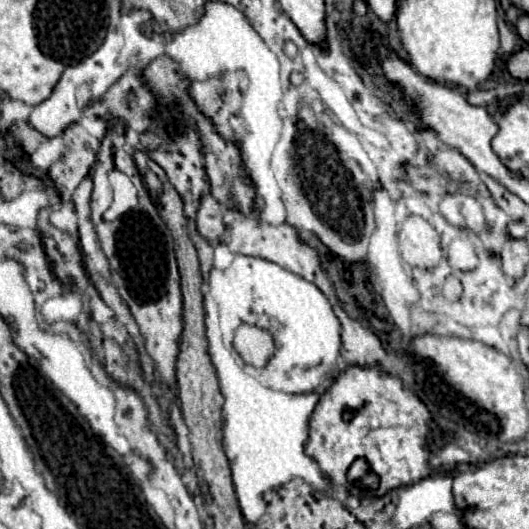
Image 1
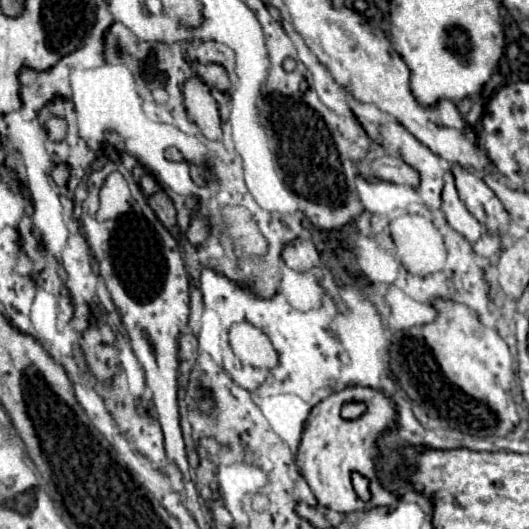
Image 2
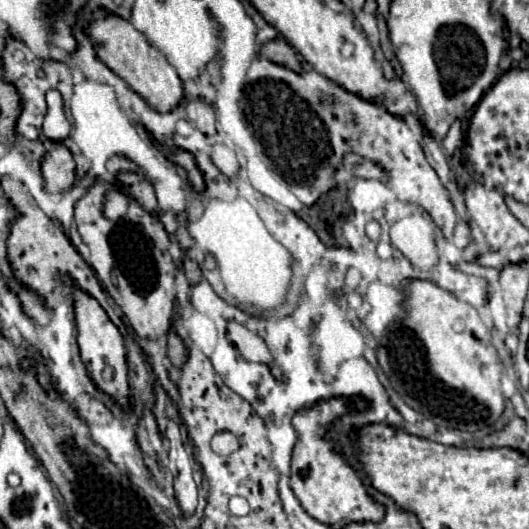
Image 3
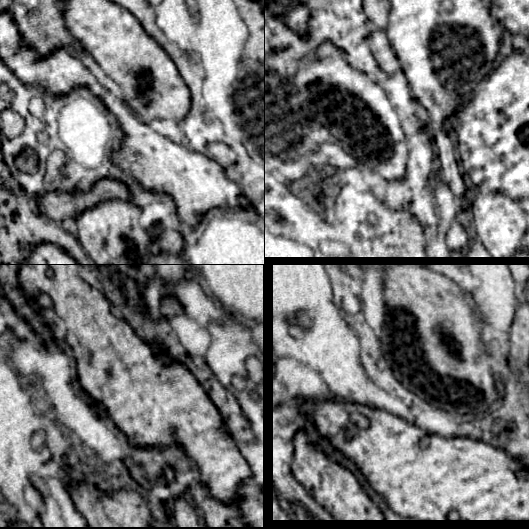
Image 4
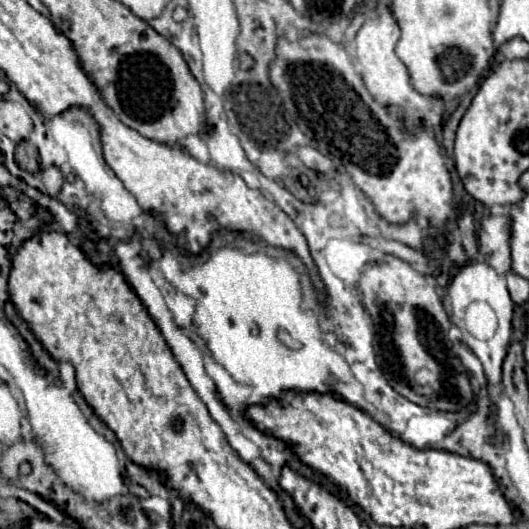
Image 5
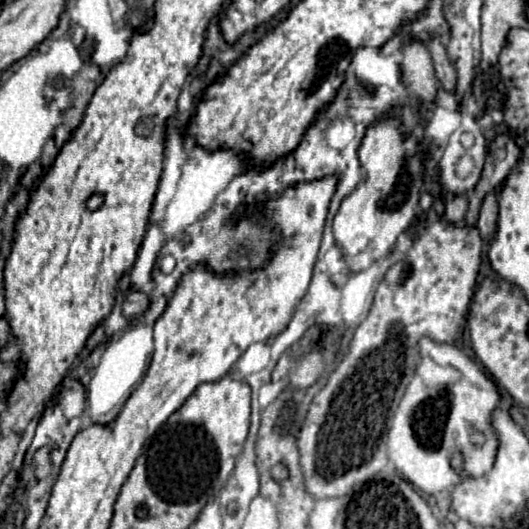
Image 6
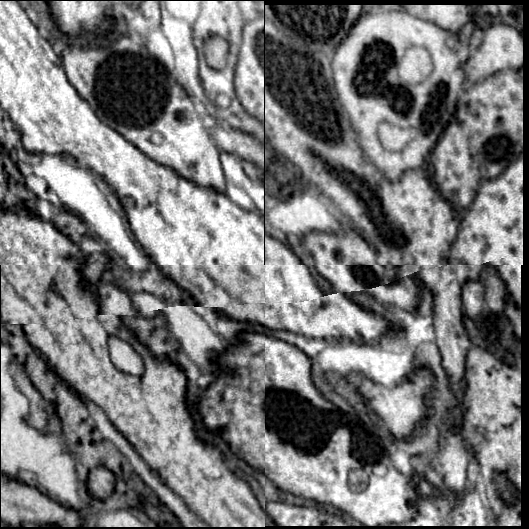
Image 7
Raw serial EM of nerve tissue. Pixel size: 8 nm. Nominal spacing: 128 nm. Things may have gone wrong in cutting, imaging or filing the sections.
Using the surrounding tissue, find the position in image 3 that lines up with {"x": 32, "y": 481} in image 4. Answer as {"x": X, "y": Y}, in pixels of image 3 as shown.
{"x": 34, "y": 484}

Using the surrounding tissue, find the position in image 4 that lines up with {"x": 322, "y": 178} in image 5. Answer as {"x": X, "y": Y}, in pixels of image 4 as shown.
{"x": 322, "y": 170}

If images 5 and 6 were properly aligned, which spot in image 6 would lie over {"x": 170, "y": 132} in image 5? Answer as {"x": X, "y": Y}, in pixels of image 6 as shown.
{"x": 199, "y": 414}

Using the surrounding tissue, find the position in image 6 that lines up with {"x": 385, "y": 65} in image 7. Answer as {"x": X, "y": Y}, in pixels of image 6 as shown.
{"x": 440, "y": 437}

